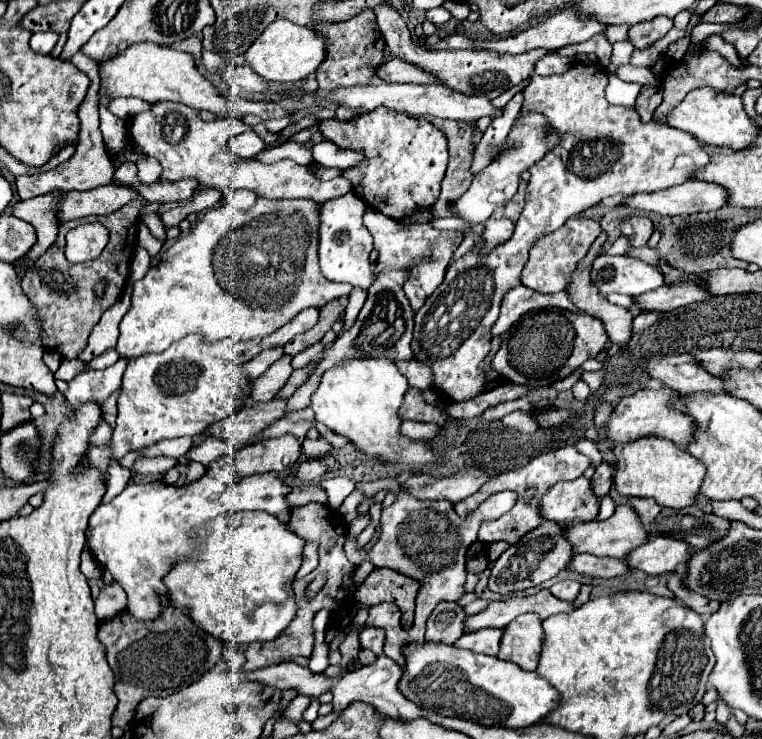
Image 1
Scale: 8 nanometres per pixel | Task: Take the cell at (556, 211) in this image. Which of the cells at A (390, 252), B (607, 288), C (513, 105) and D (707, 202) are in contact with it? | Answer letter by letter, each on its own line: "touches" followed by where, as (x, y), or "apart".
A: touches (435, 289)
B: apart
C: touches (523, 101)
D: touches (660, 189)

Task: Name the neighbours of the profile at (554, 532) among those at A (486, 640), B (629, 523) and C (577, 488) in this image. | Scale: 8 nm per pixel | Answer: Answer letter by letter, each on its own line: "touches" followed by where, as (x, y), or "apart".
A: apart
B: touches (569, 541)
C: touches (556, 521)

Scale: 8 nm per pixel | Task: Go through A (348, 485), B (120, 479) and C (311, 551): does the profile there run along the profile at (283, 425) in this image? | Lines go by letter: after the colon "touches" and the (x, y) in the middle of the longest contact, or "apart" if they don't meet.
A: apart
B: apart
C: apart

